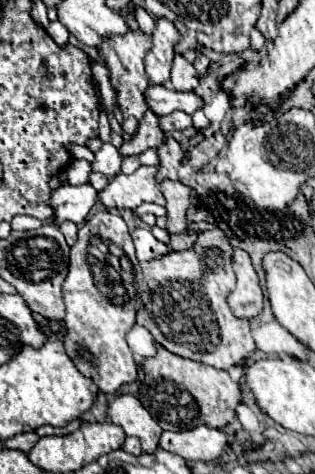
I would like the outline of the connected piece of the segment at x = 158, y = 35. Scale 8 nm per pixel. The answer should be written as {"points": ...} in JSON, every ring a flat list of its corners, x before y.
{"points":[[158,18,152,36,152,50,144,58,150,84,166,84,170,80,170,68,176,54,174,46,178,42,180,32,176,30,176,26,166,18]]}

